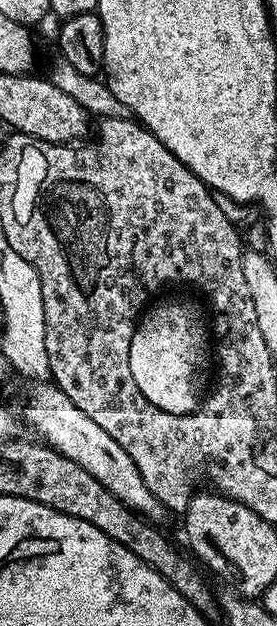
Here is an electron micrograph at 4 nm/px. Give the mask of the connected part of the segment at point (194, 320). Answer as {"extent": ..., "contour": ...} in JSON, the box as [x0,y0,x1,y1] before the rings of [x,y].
{"extent":[129,304,211,414],"contour":[[[155,304],[136,321],[137,329],[132,329],[131,332],[133,337],[129,355],[131,378],[135,378],[135,386],[139,386],[143,398],[147,398],[147,402],[159,406],[159,410],[163,410],[167,414],[194,412],[200,406],[203,393],[206,391],[205,379],[208,376],[210,379],[211,376],[210,325],[207,323],[206,317],[205,320],[201,317],[200,310],[192,308],[189,304]]]}

